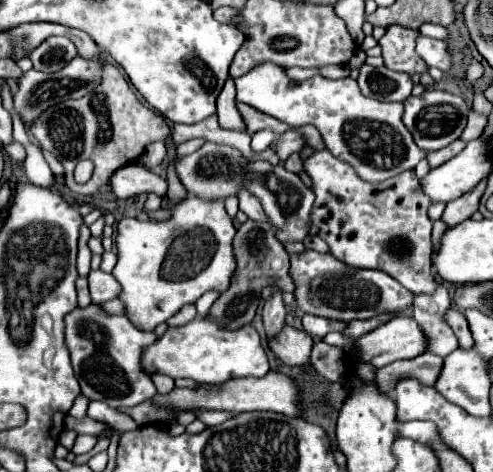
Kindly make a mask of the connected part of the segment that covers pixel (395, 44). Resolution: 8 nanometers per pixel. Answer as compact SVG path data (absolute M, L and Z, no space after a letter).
M390 25L384 37L378 41L382 47L382 57L388 69L406 71L418 83L418 75L426 71L426 63L416 55L416 37L418 31L404 29L400 25Z

